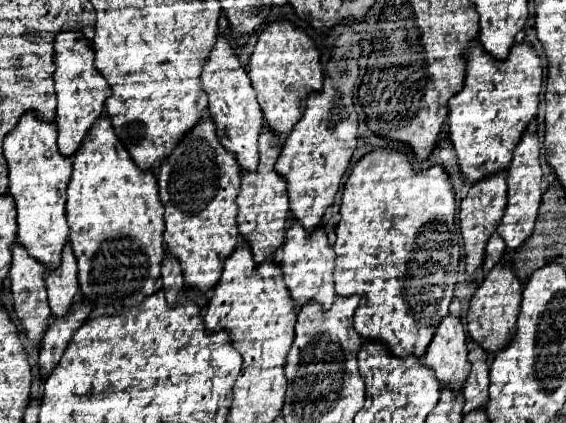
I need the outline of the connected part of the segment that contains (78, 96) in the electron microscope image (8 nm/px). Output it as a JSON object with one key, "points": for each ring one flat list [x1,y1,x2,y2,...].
{"points":[[60,32,54,42,56,50,56,126,58,126,58,150,64,156,74,156,80,148,88,128,102,116,106,98,112,96,112,88,104,80,104,76,94,66,94,52,90,44,84,40,82,32]]}

